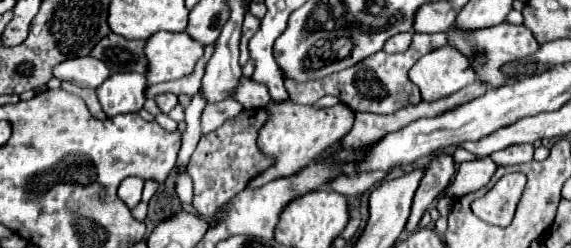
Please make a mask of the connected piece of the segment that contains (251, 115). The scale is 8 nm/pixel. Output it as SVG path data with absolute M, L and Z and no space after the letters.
M263 108L243 110L235 118L227 120L227 124L221 124L215 132L201 136L189 162L189 174L193 178L193 208L201 216L211 218L215 210L239 194L253 176L271 166L271 158L263 156L257 148L257 132L265 120L267 110Z

